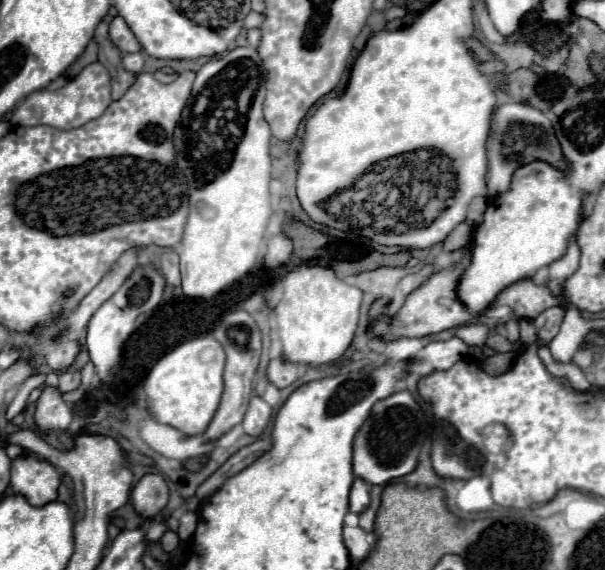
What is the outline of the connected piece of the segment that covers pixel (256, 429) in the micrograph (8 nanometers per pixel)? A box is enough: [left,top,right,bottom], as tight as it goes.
[242,395,272,435]

